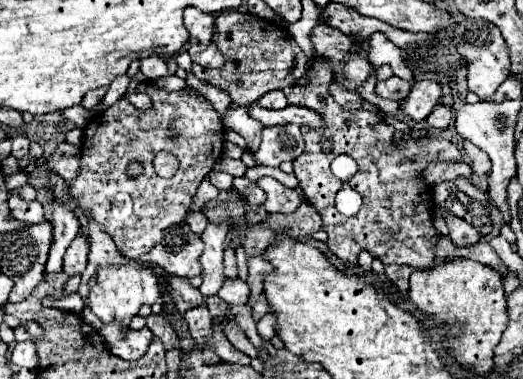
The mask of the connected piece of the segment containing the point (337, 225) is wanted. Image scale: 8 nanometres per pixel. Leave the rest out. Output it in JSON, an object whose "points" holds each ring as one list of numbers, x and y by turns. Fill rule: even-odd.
{"points":[[318,55,308,63,310,69,306,73,306,77,292,85,290,89,286,89,286,97,290,105,300,105,300,107,308,107,312,111,316,111,318,115,322,115,324,127,320,129,312,129,312,127,300,127,304,141,306,141,306,149,304,153,294,161,294,175,298,179,298,185,304,191,306,201,316,209,316,213,322,217,322,229,328,233,328,249,346,265,358,265,358,255,360,251,368,251,372,257,380,259,384,265,408,265,412,269,430,269,436,263,436,243,440,239,440,233,436,231,434,223,432,223,432,213,434,213,434,203,432,203,432,191,430,185,426,185,424,181,424,169,430,163,438,163,438,161,462,161,462,153,460,149,446,139,432,139,432,137,424,137,424,139,408,139,408,141,398,141,394,143,394,127,384,123,378,115,374,115,372,111,348,111,344,107,340,107,334,97,330,95,328,87,334,81,334,75,330,75,330,63,322,63,322,59,318,59],[322,137,330,137,334,143,334,151,332,153,322,153,320,149,320,139],[336,155,350,155,356,163,358,163,358,171,354,177,348,179,348,185,358,191,364,199,360,211,354,217,344,217,338,213,336,205,334,205,334,197,342,187,342,181,336,179,330,171,330,163]]}

